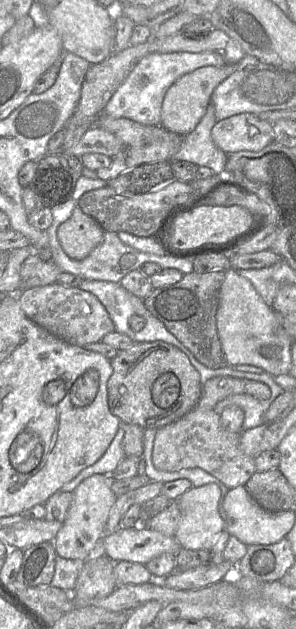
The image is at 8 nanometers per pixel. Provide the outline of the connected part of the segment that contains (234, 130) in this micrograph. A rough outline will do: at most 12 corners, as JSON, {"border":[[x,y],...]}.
{"border":[[253,113],[217,121],[214,144],[224,153],[260,151],[273,126]]}

